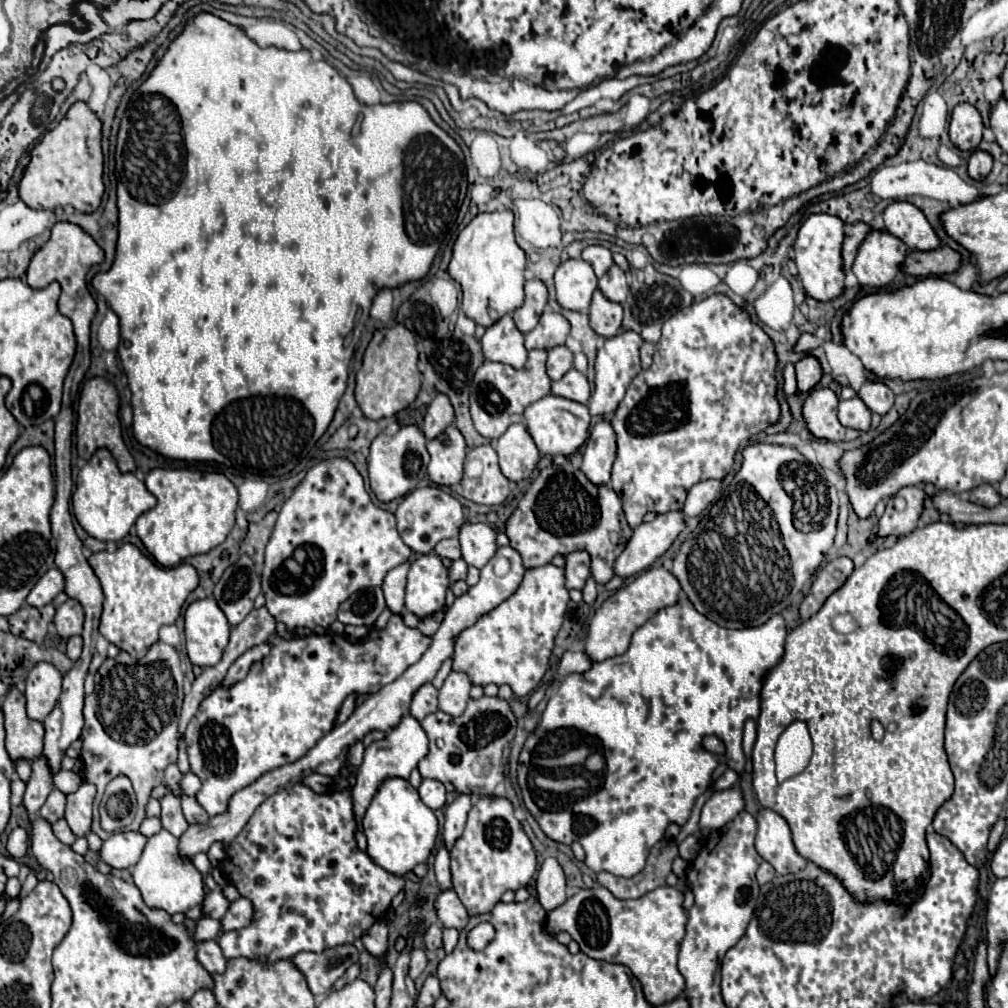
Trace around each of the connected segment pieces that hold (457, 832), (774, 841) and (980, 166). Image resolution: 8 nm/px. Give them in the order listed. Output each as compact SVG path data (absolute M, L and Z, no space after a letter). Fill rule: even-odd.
M460 793L448 807L446 807L446 823L444 823L444 841L446 847L454 845L454 841L462 835L462 829L468 819L468 811L472 809L472 795Z
M760 809L756 821L756 851L764 861L768 861L776 869L776 873L798 873L806 867L808 861L796 851L790 827L784 817L780 817L772 809Z
M972 151L970 159L968 159L968 175L976 181L984 181L986 175L992 171L992 155L988 151Z

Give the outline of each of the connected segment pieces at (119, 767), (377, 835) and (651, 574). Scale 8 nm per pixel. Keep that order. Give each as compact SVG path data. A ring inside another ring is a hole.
M156 641L148 653L142 659L132 657L126 651L120 651L116 657L108 657L108 681L96 681L94 693L86 695L84 705L84 729L82 729L82 765L84 765L84 777L96 785L98 793L94 799L94 805L98 807L102 793L106 785L118 777L126 775L132 781L132 787L138 797L138 813L134 823L130 825L132 831L136 831L144 819L144 809L150 799L150 791L162 783L164 769L170 763L176 763L178 755L178 717L182 709L182 681L184 671L180 667L180 653L162 641Z
M388 777L378 787L362 819L368 839L368 855L386 871L406 875L418 863L424 863L438 837L438 819L430 807L422 803L418 791L402 777Z
M652 567L644 573L640 573L634 581L630 581L626 587L618 589L612 597L608 597L594 613L590 625L588 625L588 635L584 643L584 651L590 657L590 661L606 661L610 657L626 653L630 647L630 639L634 631L644 625L658 609L674 605L678 601L680 593L680 583L678 579L666 571L664 567Z

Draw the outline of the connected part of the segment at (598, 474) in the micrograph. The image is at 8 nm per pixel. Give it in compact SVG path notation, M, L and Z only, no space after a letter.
M600 419L584 445L582 451L582 471L594 485L604 485L610 481L612 463L616 457L616 433L608 419Z

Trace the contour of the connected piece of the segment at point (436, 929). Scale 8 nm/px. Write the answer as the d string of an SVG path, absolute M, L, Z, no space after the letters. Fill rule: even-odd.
M440 925L428 927L428 931L424 933L424 945L430 951L436 951L438 947L442 947L442 927Z

